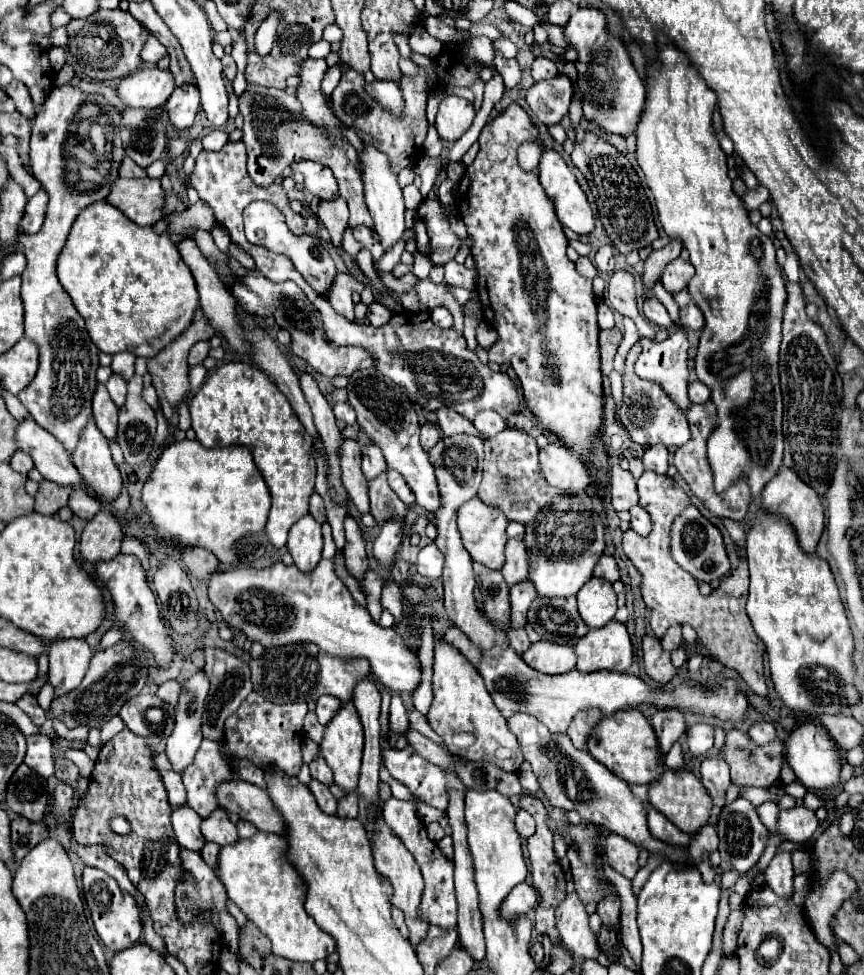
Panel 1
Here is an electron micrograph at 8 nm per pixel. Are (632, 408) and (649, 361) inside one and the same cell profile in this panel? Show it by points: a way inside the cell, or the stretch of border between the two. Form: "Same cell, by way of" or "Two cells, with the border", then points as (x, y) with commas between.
Two cells, with the border (638, 342), (641, 344), (642, 353), (636, 362), (636, 372), (647, 381), (660, 383), (660, 386), (663, 386), (663, 389), (671, 396), (676, 405)

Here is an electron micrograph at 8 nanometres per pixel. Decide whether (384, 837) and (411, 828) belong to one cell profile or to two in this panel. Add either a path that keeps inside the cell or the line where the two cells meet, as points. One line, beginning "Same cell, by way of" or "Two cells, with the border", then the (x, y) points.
Two cells, with the border (382, 803), (383, 817), (386, 819), (388, 826), (395, 832), (395, 835), (402, 841), (402, 844), (415, 857), (424, 882)

